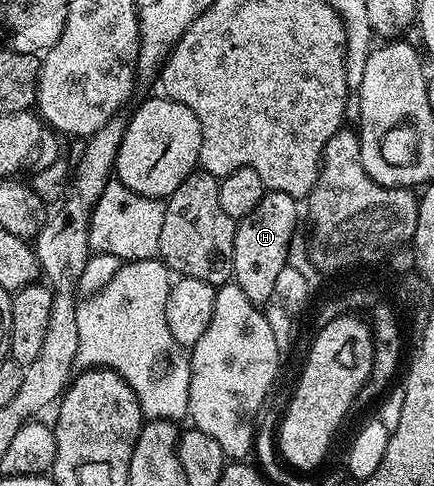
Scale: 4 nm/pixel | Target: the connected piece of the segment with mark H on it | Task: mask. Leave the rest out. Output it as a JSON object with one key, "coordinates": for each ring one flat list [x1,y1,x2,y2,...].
{"coordinates":[[279,190,266,193,248,216,237,219,232,240,232,260,234,277,232,282,239,286,248,300,263,304,275,297,276,278,280,270,287,266,290,254,290,241,298,226,299,199,288,196]]}

